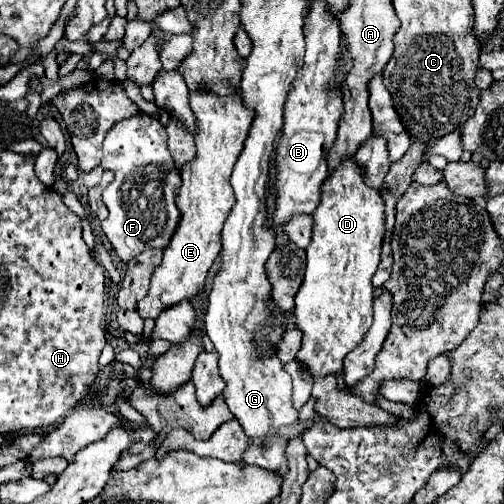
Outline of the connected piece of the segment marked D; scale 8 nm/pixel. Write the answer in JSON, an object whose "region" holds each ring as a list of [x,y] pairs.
{"region":[[[354,158],[342,160],[340,166],[322,184],[322,200],[312,214],[314,232],[306,248],[308,264],[304,282],[296,294],[296,320],[304,332],[298,360],[308,368],[312,378],[338,374],[344,356],[362,342],[372,324],[372,276],[380,262],[384,238],[384,200],[376,188],[366,186],[364,170]]]}

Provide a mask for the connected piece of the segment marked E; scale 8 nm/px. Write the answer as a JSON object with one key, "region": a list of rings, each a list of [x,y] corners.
{"region":[[[196,88],[196,92],[190,92],[190,108],[196,116],[196,156],[180,170],[182,186],[176,204],[182,212],[182,220],[168,248],[164,250],[162,264],[152,274],[146,298],[138,302],[138,312],[142,318],[156,318],[162,308],[172,306],[184,298],[190,300],[202,292],[206,274],[222,250],[220,232],[234,204],[230,174],[254,120],[254,112],[244,106],[240,94],[216,96],[214,92]]]}

